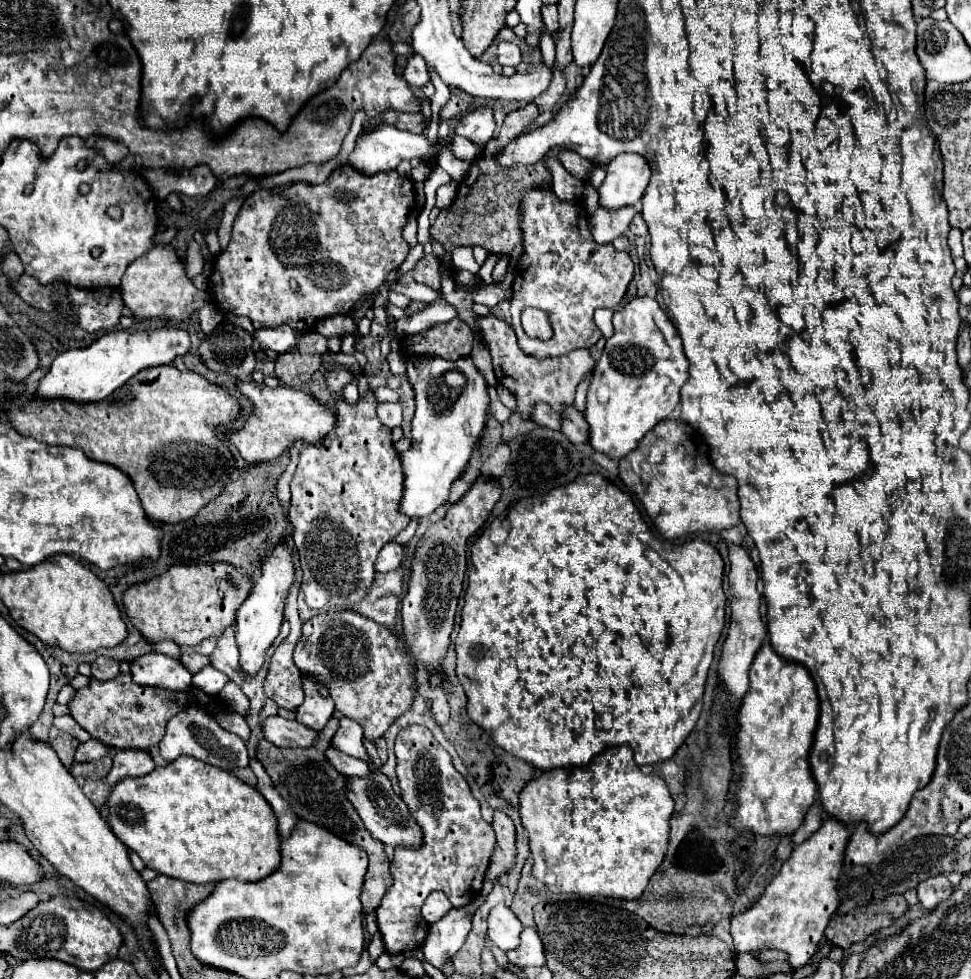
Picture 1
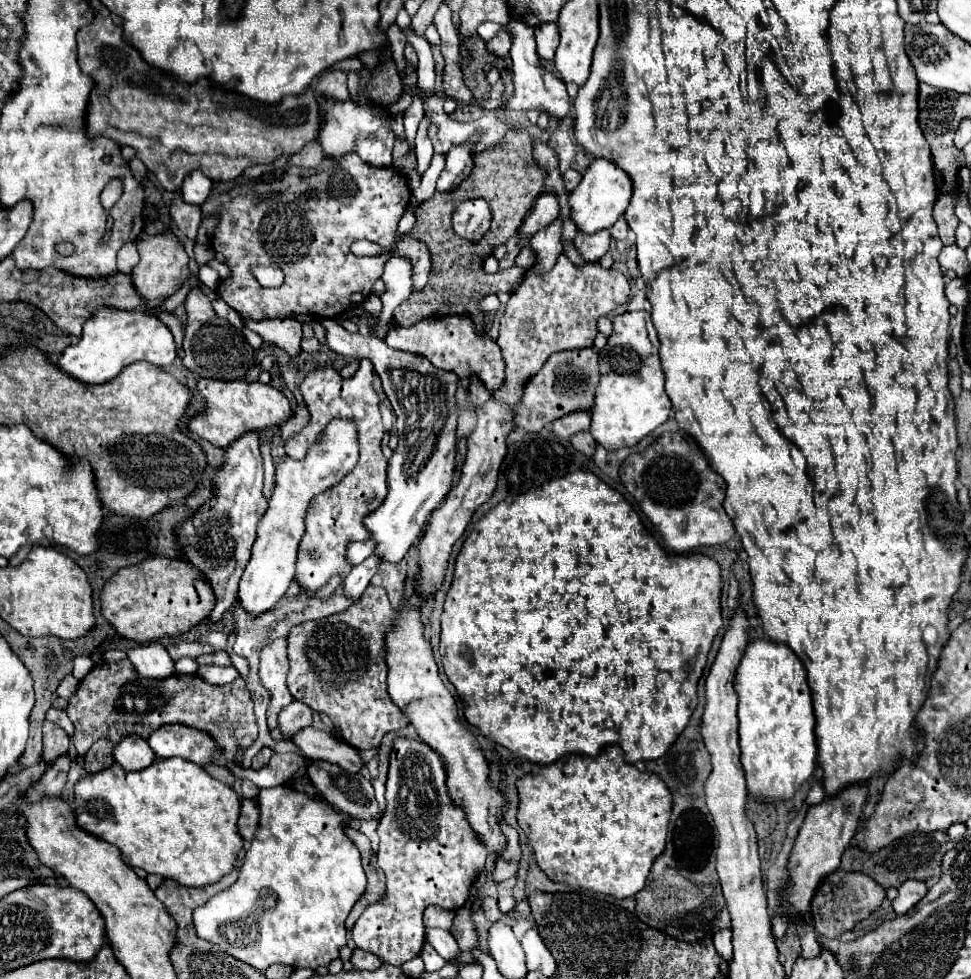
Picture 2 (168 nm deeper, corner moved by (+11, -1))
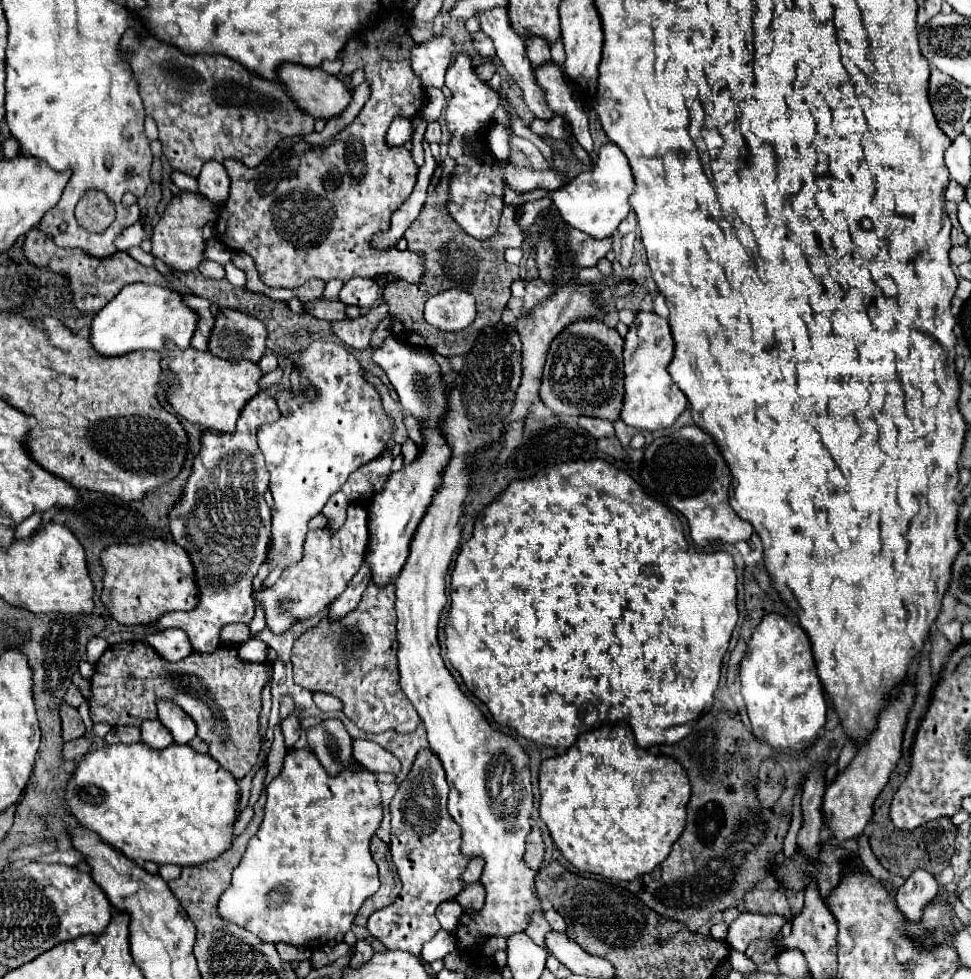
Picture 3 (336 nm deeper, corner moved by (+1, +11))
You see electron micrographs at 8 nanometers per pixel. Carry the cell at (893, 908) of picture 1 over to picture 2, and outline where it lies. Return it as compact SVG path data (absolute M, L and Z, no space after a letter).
M837 868L833 874L825 876L811 900L811 912L815 918L815 928L825 938L837 938L839 934L853 930L853 926L861 920L867 920L871 912L875 912L885 898L885 890L869 876L861 872L845 872Z

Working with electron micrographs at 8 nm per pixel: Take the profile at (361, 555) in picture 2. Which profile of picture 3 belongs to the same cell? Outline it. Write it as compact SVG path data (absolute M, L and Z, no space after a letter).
M351 504L345 524L331 534L329 530L311 530L305 540L305 554L299 566L287 568L281 578L267 590L259 590L255 600L265 608L269 630L281 634L293 622L309 618L329 606L339 596L349 580L357 574L365 560L367 550L367 508L363 504Z

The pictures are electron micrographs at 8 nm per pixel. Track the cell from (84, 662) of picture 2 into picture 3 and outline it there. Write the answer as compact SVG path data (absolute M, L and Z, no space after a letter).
M91 638L89 644L87 644L87 660L89 660L91 664L95 664L97 658L105 652L107 646L109 646L109 644L107 644L105 638Z

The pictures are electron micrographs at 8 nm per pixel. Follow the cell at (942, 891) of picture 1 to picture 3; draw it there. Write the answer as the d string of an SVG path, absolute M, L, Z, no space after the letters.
M915 870L899 888L895 902L897 908L911 920L921 918L921 908L939 894L939 884L927 870Z

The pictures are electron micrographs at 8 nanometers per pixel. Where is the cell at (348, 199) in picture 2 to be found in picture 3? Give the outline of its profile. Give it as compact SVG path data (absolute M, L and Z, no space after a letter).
M391 12L387 16L387 20L383 20L377 28L371 28L367 34L359 36L359 38L351 38L341 54L341 60L343 60L343 70L341 74L351 74L355 72L357 68L363 68L365 70L365 76L371 84L371 100L365 102L365 106L361 108L359 116L353 120L353 124L349 124L343 132L339 132L337 136L333 136L329 142L321 144L321 146L315 146L315 148L305 148L305 150L297 150L297 154L291 154L289 158L277 158L277 160L265 160L261 162L259 166L255 168L247 168L243 166L241 162L237 160L225 160L223 166L231 178L231 190L229 190L229 198L225 200L223 206L219 206L217 210L217 222L215 222L215 232L217 232L217 238L229 248L229 250L243 250L247 252L253 260L255 260L255 268L259 272L259 278L267 284L267 286L279 286L279 288L295 288L295 286L301 286L305 284L307 280L313 280L313 278L319 278L323 282L329 282L333 278L339 278L343 282L355 278L355 276L361 276L361 278L379 278L381 274L395 274L399 276L401 280L407 280L411 284L417 284L423 280L423 254L415 252L415 250L399 250L397 246L389 246L385 250L377 250L373 248L373 238L381 232L387 232L389 226L391 226L391 214L409 198L409 194L413 192L413 186L415 186L415 180L417 180L417 164L413 162L413 156L409 150L405 148L389 148L385 144L385 134L387 134L387 128L391 124L391 120L395 116L403 116L403 118L413 118L415 114L419 114L423 102L425 102L425 92L421 90L421 84L419 84L419 78L413 74L411 70L411 62L409 62L409 50L415 46L413 40L409 38L407 30L409 30L409 22L411 18L407 18L405 12Z

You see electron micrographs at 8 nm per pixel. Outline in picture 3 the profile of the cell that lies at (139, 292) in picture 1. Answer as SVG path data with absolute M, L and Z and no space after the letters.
M181 192L181 196L173 198L163 212L161 220L157 222L153 230L153 250L151 254L159 260L163 260L169 268L177 272L191 272L195 270L201 260L203 260L203 250L205 250L205 240L203 240L203 226L209 220L217 218L217 206L209 202L203 196L191 194L191 192Z

